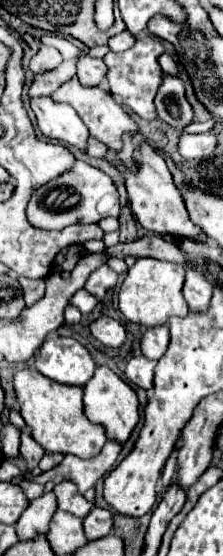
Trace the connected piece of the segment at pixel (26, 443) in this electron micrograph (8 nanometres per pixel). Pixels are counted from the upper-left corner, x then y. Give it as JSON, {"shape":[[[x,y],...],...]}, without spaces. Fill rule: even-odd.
{"shape":[[[23,429],[21,431],[21,447],[19,447],[19,453],[25,459],[25,463],[27,463],[29,469],[35,469],[37,463],[39,463],[39,459],[43,457],[43,447],[31,437],[29,429]]]}

